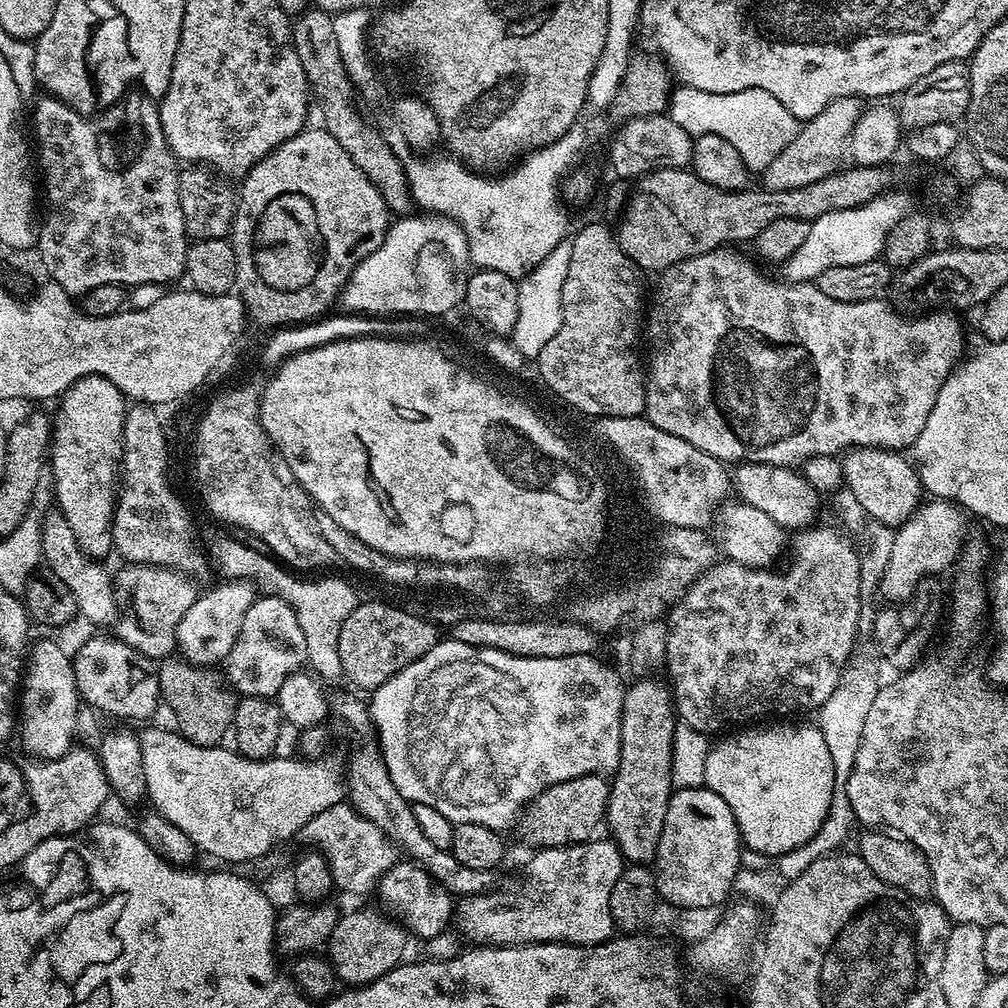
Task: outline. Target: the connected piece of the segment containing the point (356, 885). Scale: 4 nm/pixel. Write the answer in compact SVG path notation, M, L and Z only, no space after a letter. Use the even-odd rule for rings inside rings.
M341 802L322 810L317 816L311 816L303 826L302 836L309 840L311 847L326 858L332 871L332 883L344 892L353 892L360 896L379 885L382 874L397 863L398 848L389 840L388 835L374 822L359 816L347 802Z

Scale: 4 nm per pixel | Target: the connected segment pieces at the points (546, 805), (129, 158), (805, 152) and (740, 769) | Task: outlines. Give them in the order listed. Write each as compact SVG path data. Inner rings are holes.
M603 775L579 776L566 782L558 782L546 790L537 794L535 800L520 813L518 817L518 829L520 836L528 844L536 844L537 849L562 848L565 844L583 844L597 835L596 827L601 827L608 811L609 781Z
M132 90L127 93L123 98L116 101L114 104L109 104L107 106L101 107L99 110L91 113L85 114L83 112L75 112L72 107L68 104L64 104L57 98L57 96L49 96L47 94L41 95L41 100L37 102L36 109L31 109L30 112L30 124L36 127L36 140L34 136L34 148L40 151L40 168L44 171L44 176L48 179L48 192L52 195L52 201L48 204L48 217L44 220L44 225L39 225L38 236L40 232L40 260L39 262L42 265L42 268L46 271L49 271L53 276L54 281L58 286L62 286L62 290L66 290L66 294L73 298L81 298L87 294L88 291L94 290L96 286L106 286L107 284L119 284L121 286L133 286L138 284L146 283L158 283L165 286L171 285L171 280L181 279L185 275L184 263L186 262L186 254L189 247L189 241L186 239L186 233L184 228L184 220L182 214L182 206L179 202L179 190L178 190L178 161L175 156L172 154L172 148L166 142L164 137L164 131L162 130L162 122L160 121L160 109L158 107L157 101L153 97L145 94L140 90Z
M843 96L830 106L826 106L813 120L807 121L801 127L800 133L770 162L762 169L763 187L768 190L790 190L798 186L810 186L810 182L818 182L818 178L826 178L831 172L837 171L841 163L840 155L845 155L846 145L853 139L858 125L862 120L862 100L858 96ZM845 143L845 144L844 144ZM837 163L837 164L836 164Z
M772 724L769 728L752 727L756 726L745 727L748 728L745 732L736 732L733 736L718 741L717 744L715 741L709 747L704 784L710 790L714 790L714 794L718 794L718 798L722 798L722 802L726 802L726 806L730 806L730 814L734 814L734 822L740 831L740 839L744 848L761 852L766 858L772 858L772 856L773 858L779 858L785 856L790 850L810 842L810 838L814 838L814 834L822 826L824 819L828 817L828 811L833 804L832 791L838 786L838 777L835 772L834 762L831 761L829 747L826 746L826 739L823 738L819 727L811 728L808 724Z

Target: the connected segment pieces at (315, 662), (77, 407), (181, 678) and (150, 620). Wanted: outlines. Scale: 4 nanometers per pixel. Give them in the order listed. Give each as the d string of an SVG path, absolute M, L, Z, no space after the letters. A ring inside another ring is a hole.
M218 538L208 549L208 562L221 579L251 581L262 594L277 595L279 601L291 606L297 626L303 634L305 653L309 663L312 662L313 673L323 681L341 679L344 672L335 649L336 640L342 622L360 602L355 590L342 578L296 580L295 573L280 565L271 555L260 552L238 540Z
M89 376L84 392L69 390L59 397L54 416L62 416L62 434L51 434L50 462L52 460L52 476L56 479L56 504L59 515L74 532L76 544L81 551L93 558L104 558L112 548L112 512L116 508L118 491L118 473L122 468L122 441L126 436L126 424L116 424L116 412L120 412L120 404L126 397L124 393L101 376Z
M168 658L159 665L160 695L163 703L168 703L172 716L176 719L175 731L188 741L200 747L217 747L223 736L229 735L234 718L237 697L222 679L219 671L211 667L189 664L183 658Z
M125 563L124 568L114 572L114 587L117 593L126 595L132 599L132 621L128 624L128 633L123 633L122 638L131 648L137 650L148 657L153 662L160 662L169 655L168 646L171 647L176 627L179 620L183 618L190 606L195 602L198 590L192 586L193 581L181 572L174 571L173 568L159 568L157 564L129 564Z

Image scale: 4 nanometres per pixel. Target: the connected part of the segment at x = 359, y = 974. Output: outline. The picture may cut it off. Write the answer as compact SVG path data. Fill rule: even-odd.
M379 907L376 908L345 911L330 934L326 956L332 961L332 969L341 985L369 984L397 968L405 959L404 951L408 948L408 940L410 941L409 933L399 919L393 918Z

